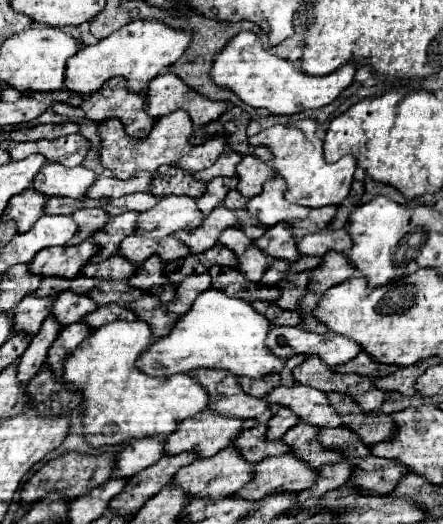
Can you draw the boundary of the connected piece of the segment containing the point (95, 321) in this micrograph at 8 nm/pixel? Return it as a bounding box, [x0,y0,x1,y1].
[84,305,138,329]

